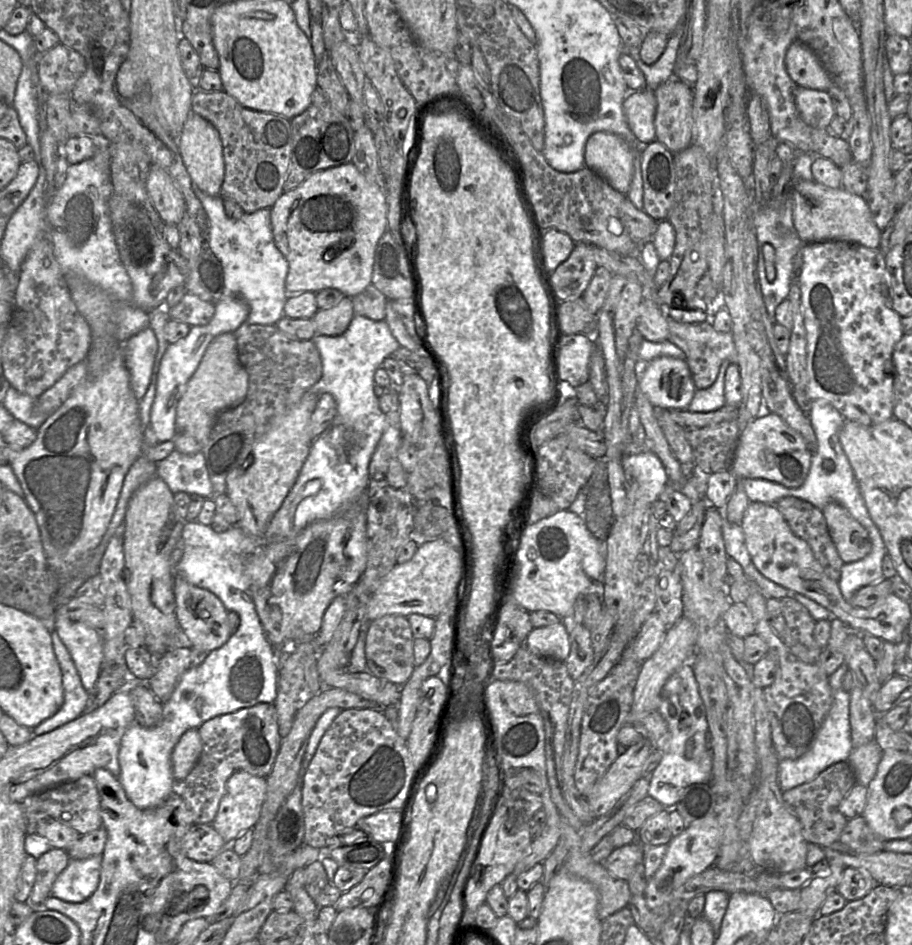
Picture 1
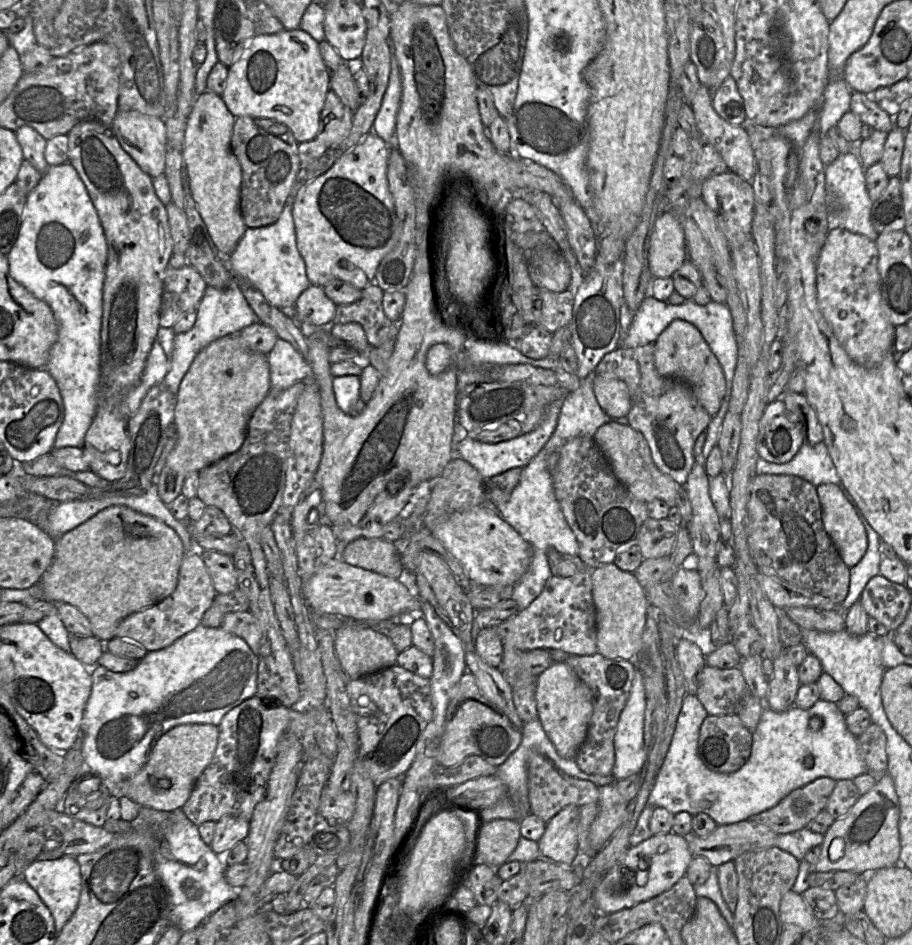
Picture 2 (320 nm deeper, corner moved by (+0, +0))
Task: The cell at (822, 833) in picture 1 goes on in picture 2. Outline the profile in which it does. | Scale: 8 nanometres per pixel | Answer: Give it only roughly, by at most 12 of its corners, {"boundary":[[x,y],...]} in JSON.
{"boundary":[[820,777],[749,819],[778,835],[808,827],[836,782]]}

